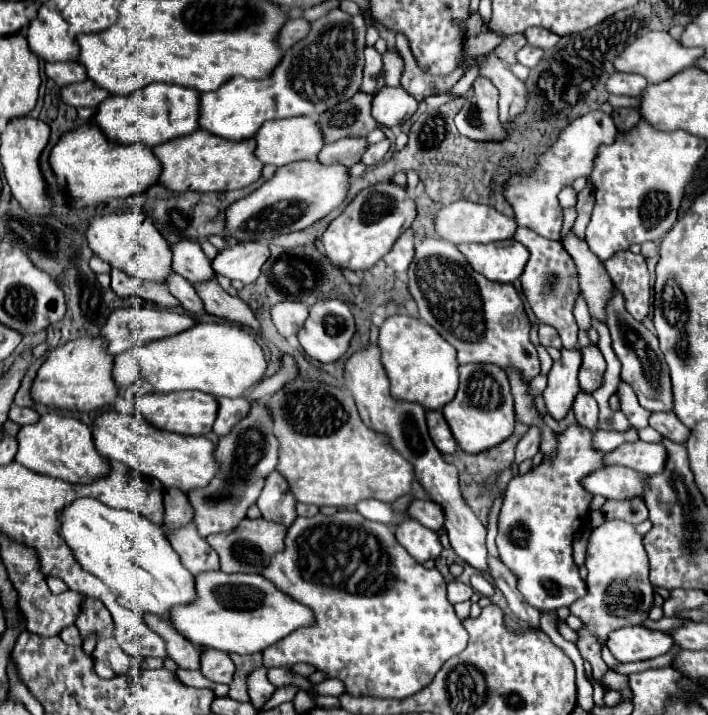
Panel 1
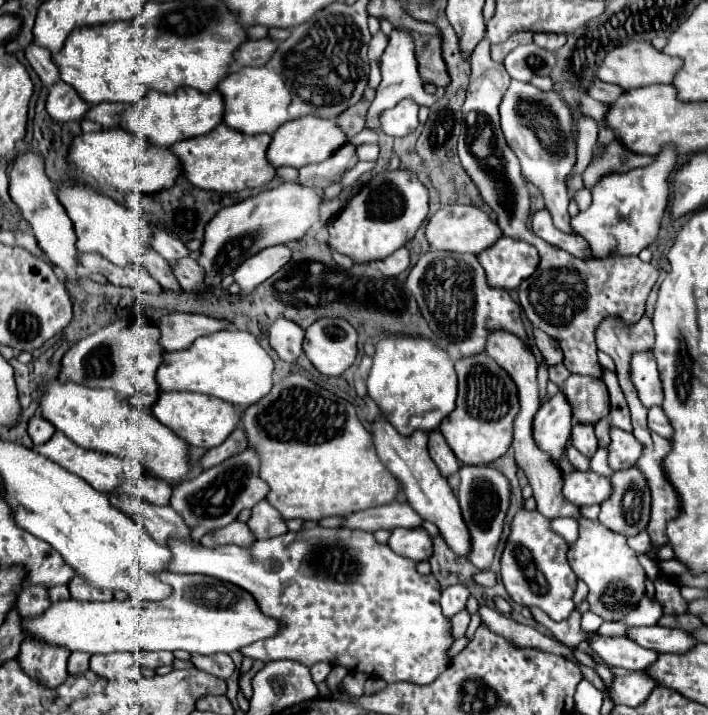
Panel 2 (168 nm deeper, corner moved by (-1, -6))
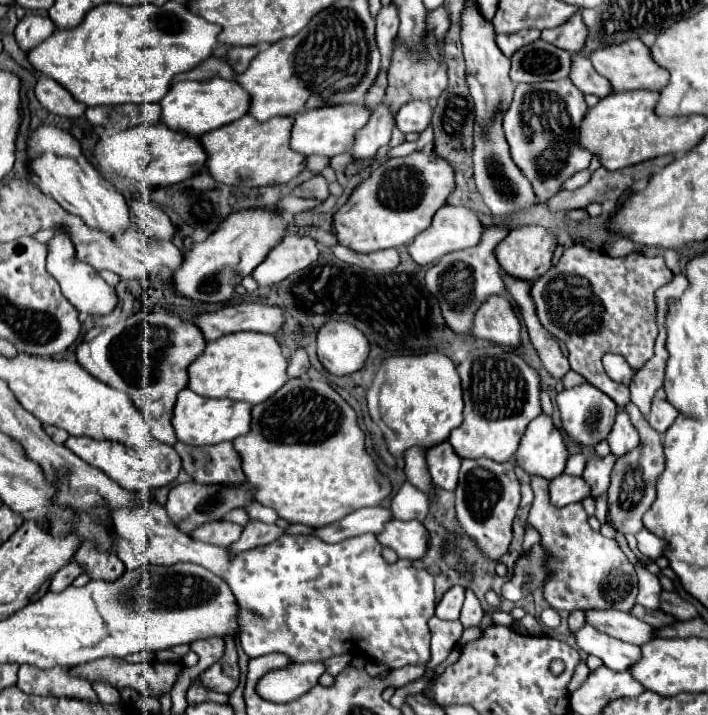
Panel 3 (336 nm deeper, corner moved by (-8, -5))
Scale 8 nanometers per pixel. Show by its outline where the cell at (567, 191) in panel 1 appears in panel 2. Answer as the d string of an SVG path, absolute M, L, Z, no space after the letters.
M581 114L578 124L577 160L569 176L583 174L592 159L592 151L598 139L598 124L587 115Z

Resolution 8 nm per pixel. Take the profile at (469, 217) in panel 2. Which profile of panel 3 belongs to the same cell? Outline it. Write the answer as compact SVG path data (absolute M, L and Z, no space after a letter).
M444 205L442 209L436 211L432 225L428 229L424 229L420 235L416 235L416 239L408 245L408 255L418 265L430 265L430 263L438 261L440 257L444 257L446 253L474 247L480 241L480 237L482 237L482 225L474 211L470 211L466 207Z

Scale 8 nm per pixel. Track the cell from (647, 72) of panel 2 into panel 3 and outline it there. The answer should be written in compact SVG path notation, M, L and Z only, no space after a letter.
M628 39L628 43L618 43L612 47L598 47L592 51L590 61L594 69L606 77L612 85L612 91L634 91L634 89L648 89L648 91L660 91L668 83L668 71L660 69L660 65L652 63L648 47L640 39Z

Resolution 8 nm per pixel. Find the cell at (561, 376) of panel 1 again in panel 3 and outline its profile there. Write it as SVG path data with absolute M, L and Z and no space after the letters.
M536 417L522 435L514 463L528 475L538 475L550 481L564 471L566 461L568 451L562 433L554 427L550 417Z

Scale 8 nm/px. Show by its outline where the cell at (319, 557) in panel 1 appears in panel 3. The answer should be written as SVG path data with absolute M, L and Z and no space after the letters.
M146 499L138 507L120 507L112 511L110 517L116 533L132 543L134 555L140 563L196 563L220 575L232 587L232 593L240 603L240 643L250 657L284 653L296 663L326 661L328 657L342 655L344 641L350 641L356 653L386 663L390 669L404 665L424 665L430 657L428 619L434 615L436 607L434 577L424 569L414 569L406 559L386 563L380 545L376 543L376 535L372 533L348 537L334 545L324 543L312 535L282 535L270 545L230 557L224 547L194 541L190 535L176 529L164 507L154 499Z

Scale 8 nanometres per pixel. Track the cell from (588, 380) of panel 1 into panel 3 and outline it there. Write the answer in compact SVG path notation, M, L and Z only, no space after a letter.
M590 383L572 387L572 389L564 389L562 393L558 393L556 403L560 409L562 427L574 443L578 443L580 447L596 447L600 441L608 439L608 433L612 431L612 425L614 425L614 417L618 413L618 407L600 389L592 387Z

